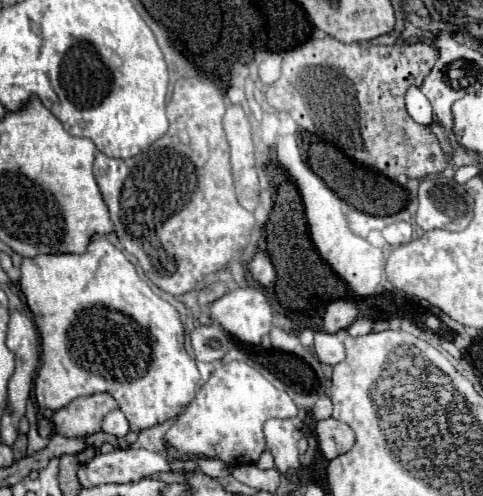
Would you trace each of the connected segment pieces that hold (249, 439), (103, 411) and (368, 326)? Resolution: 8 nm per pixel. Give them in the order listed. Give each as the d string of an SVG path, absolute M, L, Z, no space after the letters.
M226 362L214 368L208 382L196 392L196 400L178 416L174 426L164 434L164 442L180 454L218 458L228 466L258 462L266 450L262 426L268 418L294 418L300 408L292 398L272 386L258 370L246 362Z
M104 392L80 396L80 400L72 400L72 404L54 412L52 422L56 432L66 438L88 438L102 430L104 416L116 408L116 400Z
M358 318L350 328L348 328L348 334L350 336L362 336L362 334L368 334L372 330L374 322L370 318Z

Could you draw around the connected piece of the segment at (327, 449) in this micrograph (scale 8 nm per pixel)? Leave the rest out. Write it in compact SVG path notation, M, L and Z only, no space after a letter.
M334 418L320 420L316 424L316 436L318 436L320 450L328 460L348 452L354 446L352 428L340 420L334 420Z

